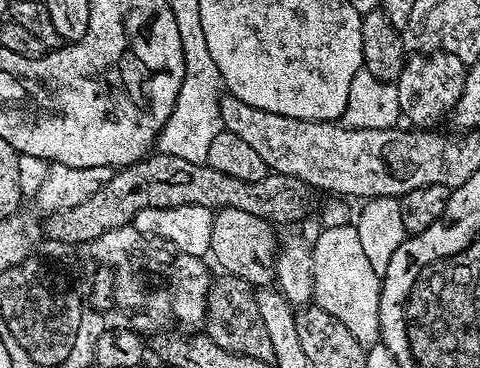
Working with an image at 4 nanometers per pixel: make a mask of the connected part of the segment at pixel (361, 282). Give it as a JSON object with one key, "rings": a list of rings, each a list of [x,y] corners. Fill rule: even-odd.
{"rings":[[[355,223],[321,227],[316,241],[311,241],[314,262],[314,304],[334,314],[365,350],[380,343],[380,282],[382,276],[374,272],[361,247]]]}

